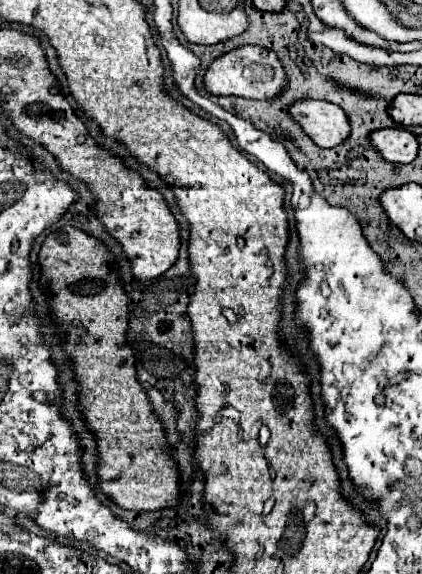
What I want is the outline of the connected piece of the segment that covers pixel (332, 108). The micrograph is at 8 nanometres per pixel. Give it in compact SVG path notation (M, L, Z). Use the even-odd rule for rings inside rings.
M301 100L291 106L291 116L321 148L337 148L351 134L351 122L343 108L323 100Z

